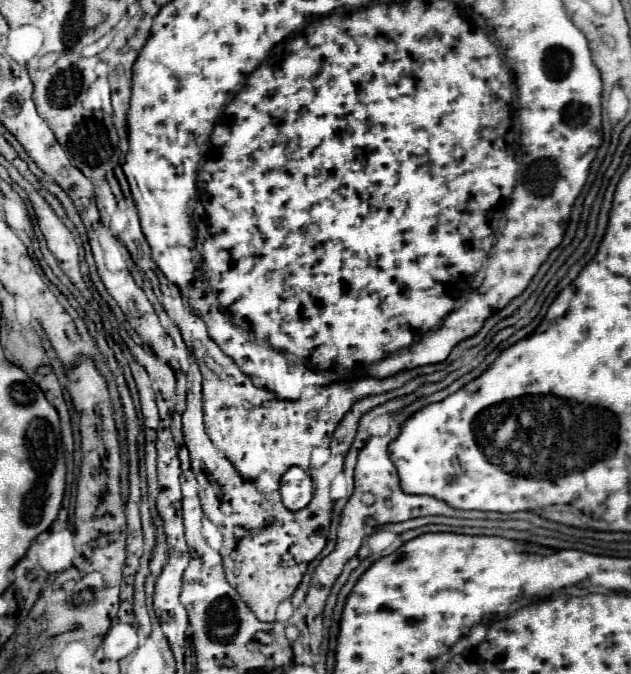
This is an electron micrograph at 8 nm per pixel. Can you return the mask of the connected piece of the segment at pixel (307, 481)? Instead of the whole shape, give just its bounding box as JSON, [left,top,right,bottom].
[280,466,312,510]

